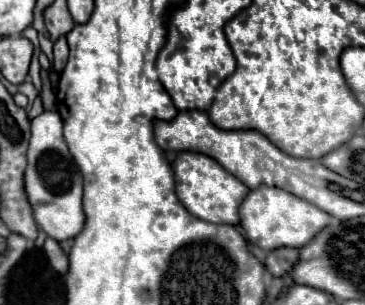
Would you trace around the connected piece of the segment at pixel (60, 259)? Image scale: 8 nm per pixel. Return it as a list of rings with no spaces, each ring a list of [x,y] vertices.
[[[47,238],[45,244],[43,244],[43,250],[45,250],[47,258],[49,258],[49,264],[51,264],[59,274],[65,274],[69,262],[67,262],[67,254],[61,250],[61,246],[57,244],[57,240]]]

